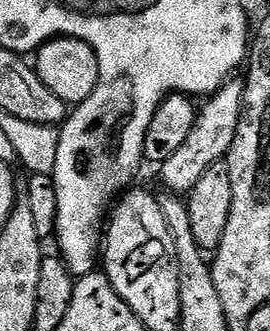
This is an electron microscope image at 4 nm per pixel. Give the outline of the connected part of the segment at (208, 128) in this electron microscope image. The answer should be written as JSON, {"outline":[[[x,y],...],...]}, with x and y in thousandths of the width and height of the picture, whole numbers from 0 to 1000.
{"outline":[[[852,239],[770,296],[774,305],[756,320],[741,320],[722,387],[707,408],[693,408],[693,432],[633,468],[633,480],[593,489],[596,535],[611,544],[607,568],[630,583],[659,589],[696,589],[752,541],[752,526],[767,520],[767,505],[796,492],[837,483],[848,471],[856,432],[870,432],[878,417],[878,387],[893,356],[893,326],[907,320],[907,248],[893,239]]]}

